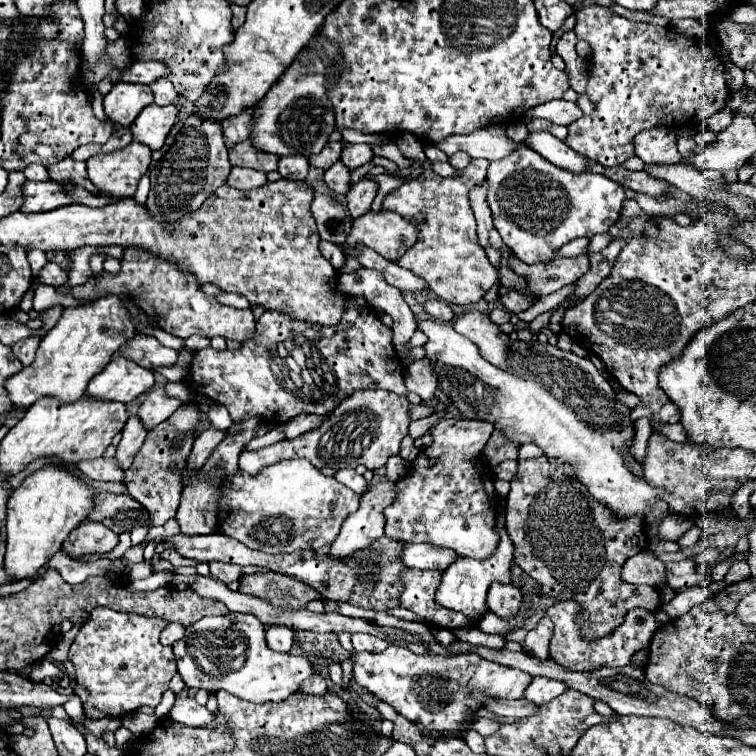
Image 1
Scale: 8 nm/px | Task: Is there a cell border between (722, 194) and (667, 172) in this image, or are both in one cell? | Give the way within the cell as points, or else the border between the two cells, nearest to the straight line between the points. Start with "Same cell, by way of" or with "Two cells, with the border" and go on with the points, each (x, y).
Same cell, by way of (697, 179)

